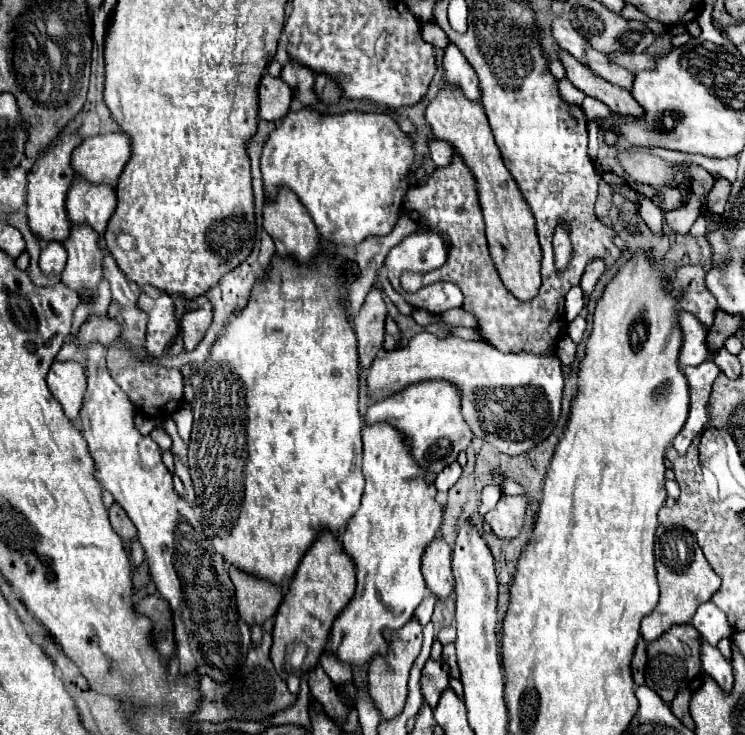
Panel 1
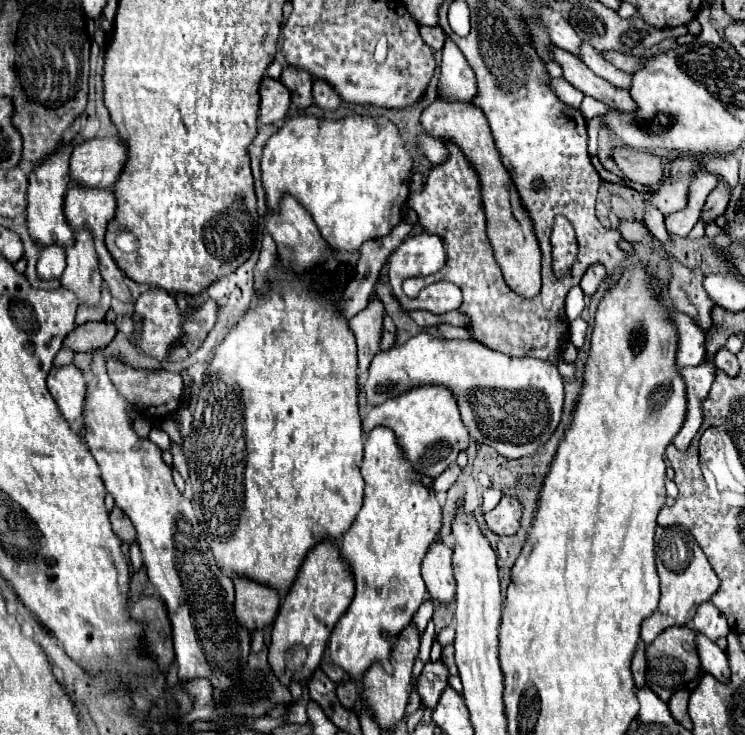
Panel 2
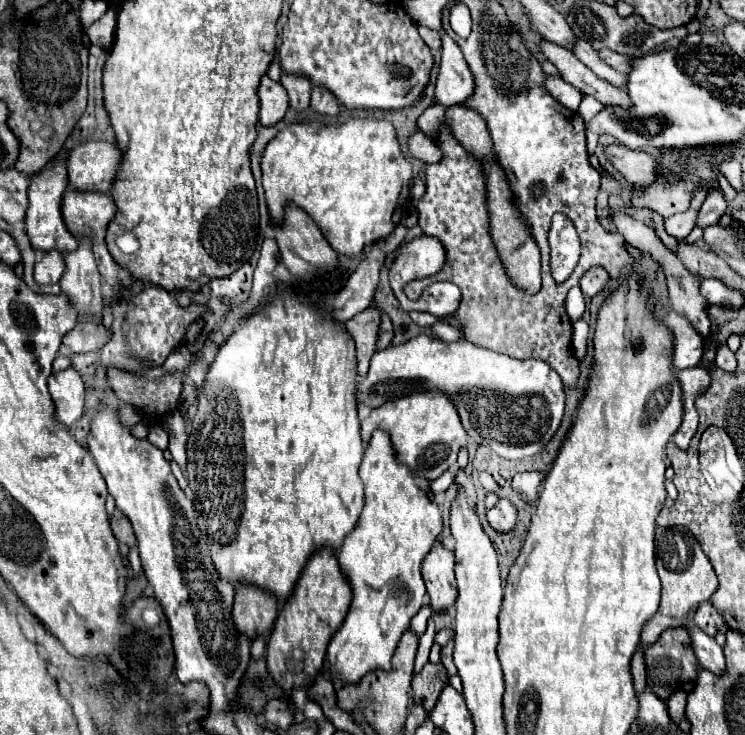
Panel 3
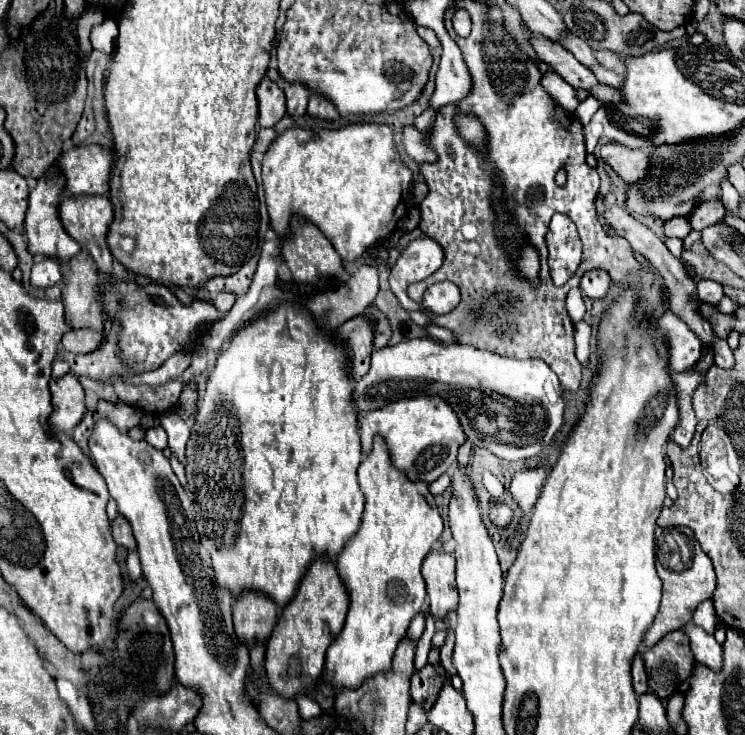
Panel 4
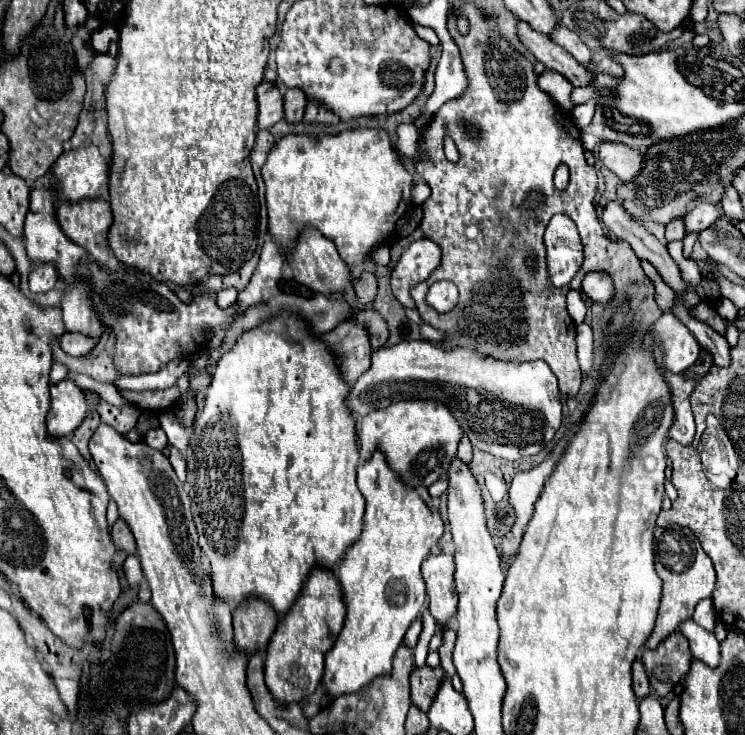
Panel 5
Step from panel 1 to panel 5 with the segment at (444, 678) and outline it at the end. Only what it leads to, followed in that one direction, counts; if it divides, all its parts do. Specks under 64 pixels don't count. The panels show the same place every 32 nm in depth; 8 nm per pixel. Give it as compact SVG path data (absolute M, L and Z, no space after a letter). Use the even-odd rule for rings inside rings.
M414 668L412 674L410 674L410 698L412 698L412 704L418 706L422 712L428 712L430 704L432 704L432 698L438 690L438 684L440 680L444 678L444 670L442 668Z

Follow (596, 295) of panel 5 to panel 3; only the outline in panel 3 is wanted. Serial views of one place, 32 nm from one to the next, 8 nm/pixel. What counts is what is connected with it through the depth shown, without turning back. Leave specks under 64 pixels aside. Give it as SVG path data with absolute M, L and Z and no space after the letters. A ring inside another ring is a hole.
M590 268L580 280L580 288L582 288L582 292L586 296L594 298L594 296L604 292L608 280L610 280L610 276L608 276L608 272L604 268Z

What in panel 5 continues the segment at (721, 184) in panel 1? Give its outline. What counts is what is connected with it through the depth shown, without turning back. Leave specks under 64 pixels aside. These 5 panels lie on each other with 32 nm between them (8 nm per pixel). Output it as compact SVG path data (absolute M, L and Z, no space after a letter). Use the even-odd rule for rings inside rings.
M700 204L696 206L692 212L688 212L682 220L684 220L684 228L686 228L686 234L692 234L692 232L702 232L710 222L714 222L722 212L710 204Z

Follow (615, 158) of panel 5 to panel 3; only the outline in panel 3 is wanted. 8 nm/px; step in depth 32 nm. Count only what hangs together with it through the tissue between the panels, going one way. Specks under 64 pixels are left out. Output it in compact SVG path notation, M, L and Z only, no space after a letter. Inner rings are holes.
M606 146L604 156L612 162L612 166L626 178L628 184L640 186L650 184L656 178L656 162L644 150L630 150L626 146ZM652 158L652 160L650 160Z

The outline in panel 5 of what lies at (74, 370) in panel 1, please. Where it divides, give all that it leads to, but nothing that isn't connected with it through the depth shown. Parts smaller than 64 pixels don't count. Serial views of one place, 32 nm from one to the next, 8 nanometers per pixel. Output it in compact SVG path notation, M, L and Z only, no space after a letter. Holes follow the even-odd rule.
M72 380L50 386L52 404L46 416L46 428L52 438L68 438L84 422L88 406L82 390Z

